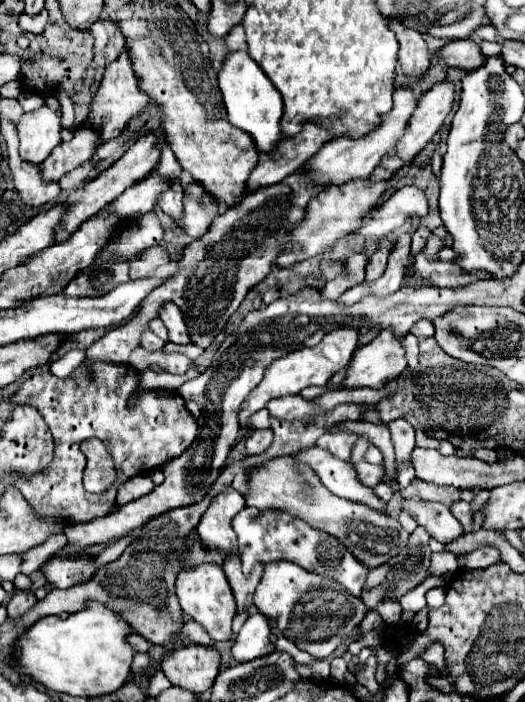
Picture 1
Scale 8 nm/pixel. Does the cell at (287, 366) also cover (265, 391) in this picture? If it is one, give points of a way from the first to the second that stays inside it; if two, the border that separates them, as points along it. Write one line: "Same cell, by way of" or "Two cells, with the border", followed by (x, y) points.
Same cell, by way of (278, 380)

